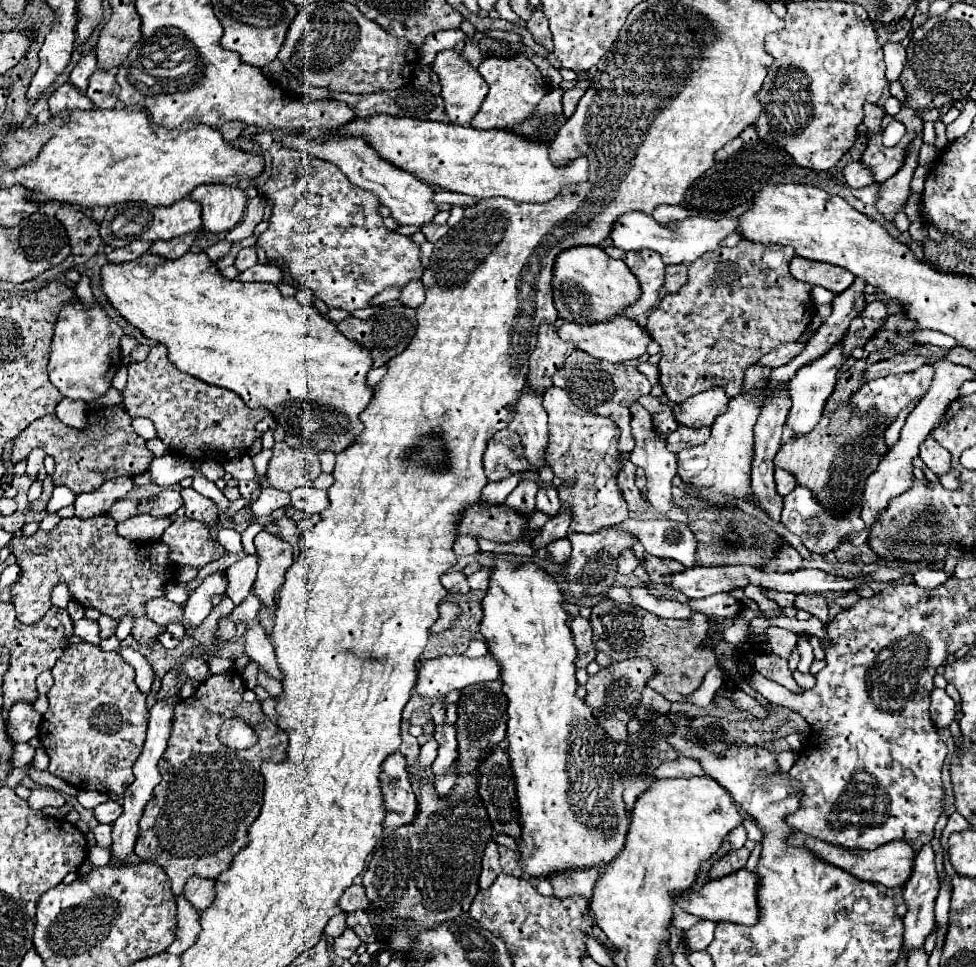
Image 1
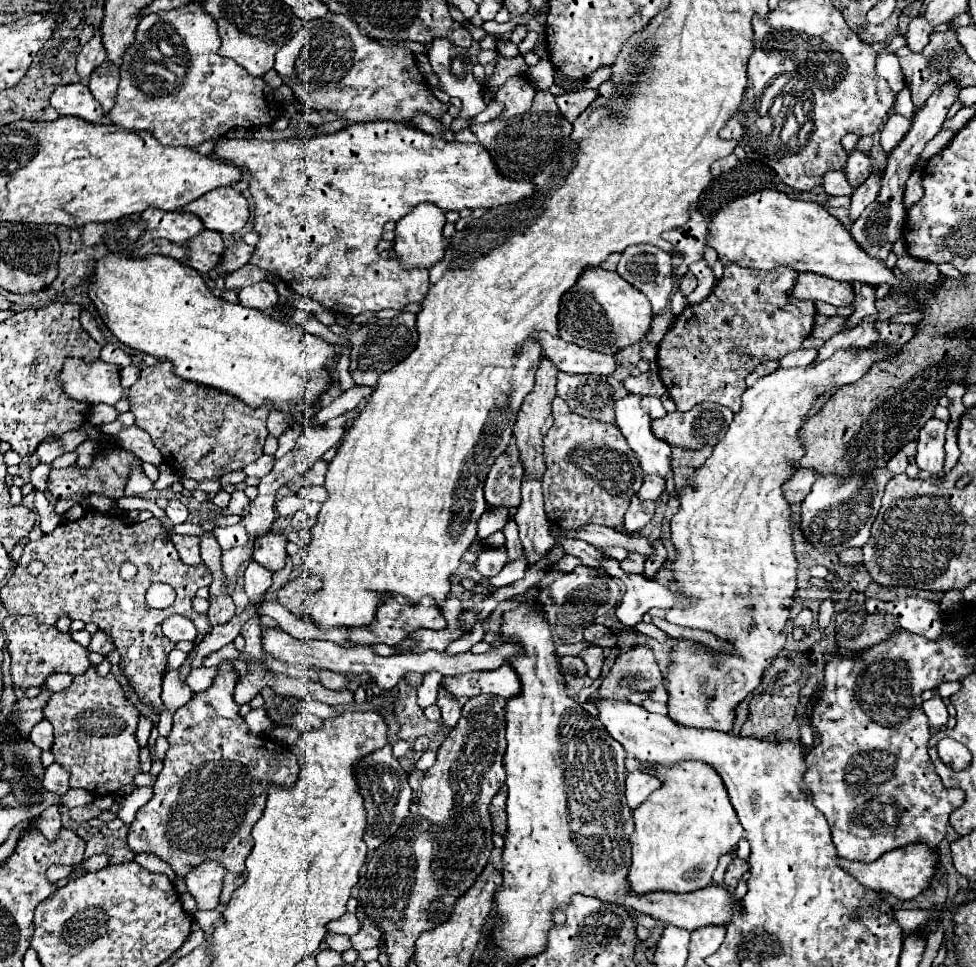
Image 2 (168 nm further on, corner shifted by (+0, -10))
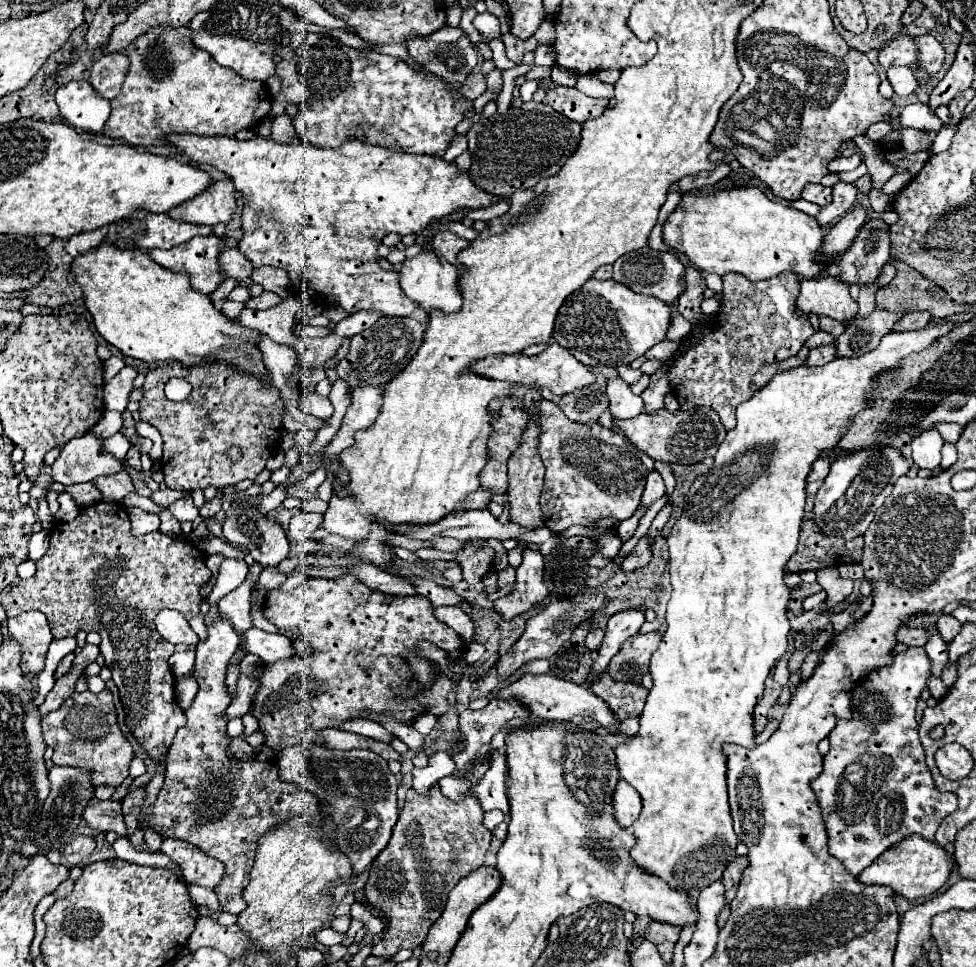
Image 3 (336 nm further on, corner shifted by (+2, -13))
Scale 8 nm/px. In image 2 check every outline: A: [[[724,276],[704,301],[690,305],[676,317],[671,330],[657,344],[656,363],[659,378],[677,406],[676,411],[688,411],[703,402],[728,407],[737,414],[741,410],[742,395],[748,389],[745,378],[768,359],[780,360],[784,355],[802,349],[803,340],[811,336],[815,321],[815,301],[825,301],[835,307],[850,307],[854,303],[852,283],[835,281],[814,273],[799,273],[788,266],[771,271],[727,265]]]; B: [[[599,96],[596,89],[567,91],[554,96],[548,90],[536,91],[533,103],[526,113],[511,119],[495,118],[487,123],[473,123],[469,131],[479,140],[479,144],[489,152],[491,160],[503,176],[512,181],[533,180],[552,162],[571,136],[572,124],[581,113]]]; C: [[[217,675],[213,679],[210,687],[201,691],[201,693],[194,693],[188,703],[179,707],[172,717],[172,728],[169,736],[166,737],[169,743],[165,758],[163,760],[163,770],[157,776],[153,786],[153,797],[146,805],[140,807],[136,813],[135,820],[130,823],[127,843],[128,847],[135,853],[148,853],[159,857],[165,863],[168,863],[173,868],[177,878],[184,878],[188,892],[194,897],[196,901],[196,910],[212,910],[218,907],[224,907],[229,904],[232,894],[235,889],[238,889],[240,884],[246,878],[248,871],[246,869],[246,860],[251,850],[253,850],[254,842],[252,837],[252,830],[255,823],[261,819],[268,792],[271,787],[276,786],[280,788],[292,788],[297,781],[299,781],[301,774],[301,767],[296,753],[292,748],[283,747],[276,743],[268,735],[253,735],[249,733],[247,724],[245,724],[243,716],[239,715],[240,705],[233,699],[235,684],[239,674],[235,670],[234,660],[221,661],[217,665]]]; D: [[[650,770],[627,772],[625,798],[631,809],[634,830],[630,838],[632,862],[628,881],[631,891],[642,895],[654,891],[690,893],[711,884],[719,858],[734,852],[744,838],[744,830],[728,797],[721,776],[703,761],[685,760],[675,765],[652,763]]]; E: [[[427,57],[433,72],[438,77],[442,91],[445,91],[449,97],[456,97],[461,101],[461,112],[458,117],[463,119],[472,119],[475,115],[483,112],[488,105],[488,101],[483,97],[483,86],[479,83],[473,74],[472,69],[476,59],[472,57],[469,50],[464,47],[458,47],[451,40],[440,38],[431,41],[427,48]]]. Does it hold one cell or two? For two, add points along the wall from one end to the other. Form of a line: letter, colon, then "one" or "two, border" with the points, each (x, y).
A: two, border (799, 273), (791, 293), (801, 300), (811, 300), (813, 302)
B: two, border (555, 96), (554, 102), (558, 110), (572, 123)
C: two, border (183, 877), (197, 864), (205, 860), (217, 860), (226, 870), (219, 895), (220, 906)
D: two, border (650, 769), (659, 779), (659, 785), (631, 811)
E: one

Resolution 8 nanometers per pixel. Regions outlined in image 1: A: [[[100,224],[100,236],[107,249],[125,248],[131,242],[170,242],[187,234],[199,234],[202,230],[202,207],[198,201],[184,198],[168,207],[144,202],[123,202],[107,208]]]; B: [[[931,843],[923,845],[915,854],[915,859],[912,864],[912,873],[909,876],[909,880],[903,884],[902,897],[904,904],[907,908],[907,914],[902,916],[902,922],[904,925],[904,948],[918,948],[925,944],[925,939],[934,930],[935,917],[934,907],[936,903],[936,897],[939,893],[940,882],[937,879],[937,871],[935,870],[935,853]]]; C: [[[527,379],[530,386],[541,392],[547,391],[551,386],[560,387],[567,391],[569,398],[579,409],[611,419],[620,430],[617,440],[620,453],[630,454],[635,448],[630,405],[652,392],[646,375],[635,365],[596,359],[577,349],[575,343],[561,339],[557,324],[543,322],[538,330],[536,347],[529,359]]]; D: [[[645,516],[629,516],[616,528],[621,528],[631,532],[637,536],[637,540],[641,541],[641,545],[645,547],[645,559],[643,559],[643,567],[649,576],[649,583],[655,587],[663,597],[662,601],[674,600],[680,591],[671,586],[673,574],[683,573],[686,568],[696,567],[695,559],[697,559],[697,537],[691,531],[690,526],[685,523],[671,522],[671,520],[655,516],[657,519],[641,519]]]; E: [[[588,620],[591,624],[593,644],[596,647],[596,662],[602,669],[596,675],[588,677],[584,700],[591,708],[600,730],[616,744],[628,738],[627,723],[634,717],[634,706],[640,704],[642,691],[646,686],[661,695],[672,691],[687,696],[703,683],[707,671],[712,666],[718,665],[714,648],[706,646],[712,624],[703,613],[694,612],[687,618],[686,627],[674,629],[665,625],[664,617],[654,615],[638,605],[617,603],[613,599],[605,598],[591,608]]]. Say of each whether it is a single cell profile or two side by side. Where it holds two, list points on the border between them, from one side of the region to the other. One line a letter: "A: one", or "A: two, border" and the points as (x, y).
A: one
B: one
C: two, border (576, 348), (550, 377), (552, 385)
D: two, border (646, 554), (674, 559), (686, 567)
E: two, border (602, 668), (626, 658), (647, 658), (652, 663), (655, 671), (646, 681), (646, 685)

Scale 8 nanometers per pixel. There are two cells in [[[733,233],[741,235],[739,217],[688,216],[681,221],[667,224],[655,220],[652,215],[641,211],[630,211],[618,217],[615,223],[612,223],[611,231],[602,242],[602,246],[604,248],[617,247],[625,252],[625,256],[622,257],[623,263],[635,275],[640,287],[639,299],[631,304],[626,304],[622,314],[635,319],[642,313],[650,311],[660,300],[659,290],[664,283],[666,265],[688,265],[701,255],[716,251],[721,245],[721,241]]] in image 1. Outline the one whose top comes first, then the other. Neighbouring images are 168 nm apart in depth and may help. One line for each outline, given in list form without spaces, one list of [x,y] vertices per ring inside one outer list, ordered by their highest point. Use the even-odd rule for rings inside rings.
[[[630,211],[617,218],[612,223],[611,231],[602,242],[604,248],[617,247],[624,252],[651,249],[659,253],[663,263],[666,265],[688,265],[707,254],[716,251],[721,245],[721,241],[728,235],[740,233],[739,217],[716,217],[704,218],[704,216],[688,216],[681,221],[674,221],[667,224],[655,220],[652,215],[647,215],[641,211]]]
[[[651,249],[625,252],[622,260],[639,282],[639,299],[626,304],[622,310],[623,315],[635,319],[658,304],[659,290],[664,283],[665,263],[659,253]]]

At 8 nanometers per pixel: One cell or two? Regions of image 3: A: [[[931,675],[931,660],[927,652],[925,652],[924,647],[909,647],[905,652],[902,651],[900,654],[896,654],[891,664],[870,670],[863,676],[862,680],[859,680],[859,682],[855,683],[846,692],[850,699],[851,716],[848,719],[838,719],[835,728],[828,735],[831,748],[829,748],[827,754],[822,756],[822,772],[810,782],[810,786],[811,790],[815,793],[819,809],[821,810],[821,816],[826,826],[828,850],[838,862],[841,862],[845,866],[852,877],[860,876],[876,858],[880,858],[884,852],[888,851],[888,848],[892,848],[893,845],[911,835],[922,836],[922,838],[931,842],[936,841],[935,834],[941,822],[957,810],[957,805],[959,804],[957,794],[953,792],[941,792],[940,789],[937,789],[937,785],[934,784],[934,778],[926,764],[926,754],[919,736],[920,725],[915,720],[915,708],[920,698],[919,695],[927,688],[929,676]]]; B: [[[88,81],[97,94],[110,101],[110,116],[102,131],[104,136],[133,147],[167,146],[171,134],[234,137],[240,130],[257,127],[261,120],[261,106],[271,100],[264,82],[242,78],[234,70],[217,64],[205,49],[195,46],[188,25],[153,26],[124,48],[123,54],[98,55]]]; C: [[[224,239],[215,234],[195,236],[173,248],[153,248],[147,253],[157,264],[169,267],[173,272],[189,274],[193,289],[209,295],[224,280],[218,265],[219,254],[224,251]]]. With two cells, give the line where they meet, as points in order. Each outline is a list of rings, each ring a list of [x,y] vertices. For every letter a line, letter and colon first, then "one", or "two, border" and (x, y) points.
A: one
B: two, border (124, 52), (128, 60), (128, 67), (118, 94), (110, 101)
C: one

